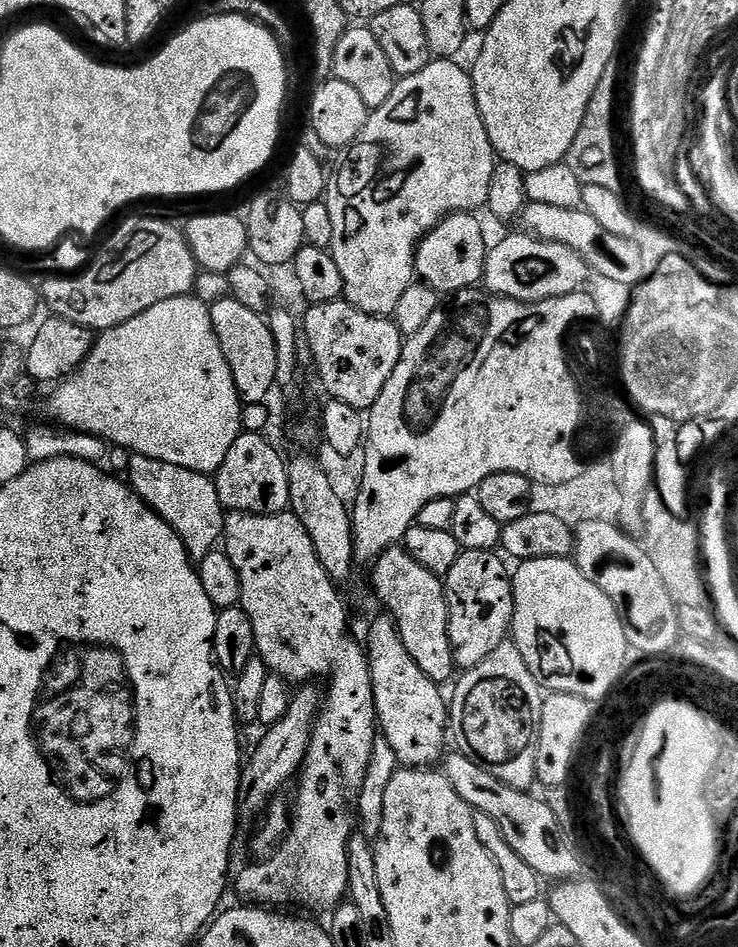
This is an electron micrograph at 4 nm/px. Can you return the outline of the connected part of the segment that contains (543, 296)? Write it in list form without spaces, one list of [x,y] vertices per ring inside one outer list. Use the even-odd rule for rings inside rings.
[[[515,234],[489,247],[484,260],[483,287],[491,295],[506,296],[510,300],[521,300],[533,304],[581,291],[585,287],[590,269],[584,259],[574,250],[561,244],[539,240],[536,236]]]

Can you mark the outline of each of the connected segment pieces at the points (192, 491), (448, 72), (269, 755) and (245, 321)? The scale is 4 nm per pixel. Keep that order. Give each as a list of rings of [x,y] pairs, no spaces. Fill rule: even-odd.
[[[149,456],[129,457],[129,485],[180,536],[194,560],[203,559],[223,539],[226,510],[221,506],[215,481],[205,473],[163,463]]]
[[[439,58],[433,59],[431,64],[426,66],[426,70],[418,70],[418,74],[410,74],[409,76],[397,79],[396,89],[390,94],[390,98],[386,98],[386,102],[381,108],[373,108],[369,111],[368,120],[362,126],[362,130],[358,134],[358,138],[350,147],[347,149],[346,155],[348,157],[344,160],[344,165],[336,172],[336,177],[333,175],[328,181],[328,186],[326,189],[326,203],[328,209],[330,210],[330,218],[332,219],[333,229],[334,229],[334,242],[330,249],[332,257],[334,258],[335,264],[338,266],[338,270],[342,274],[342,286],[344,287],[343,299],[347,300],[348,303],[354,305],[358,310],[362,310],[366,314],[371,316],[382,316],[385,318],[395,317],[396,311],[398,310],[398,301],[402,298],[402,294],[406,290],[406,286],[410,286],[416,279],[416,250],[420,247],[420,241],[432,231],[433,228],[437,228],[440,225],[440,221],[444,220],[448,216],[455,216],[457,214],[472,214],[477,210],[475,208],[483,209],[488,203],[488,195],[490,194],[490,178],[494,175],[494,170],[498,163],[498,157],[494,146],[490,142],[490,138],[486,134],[486,126],[482,122],[482,114],[478,110],[478,102],[476,101],[476,95],[474,94],[474,86],[472,85],[472,78],[467,67],[459,68],[456,65],[457,61],[455,59],[442,60]]]
[[[308,682],[295,689],[289,699],[288,712],[278,718],[278,722],[267,725],[264,737],[256,744],[252,757],[247,757],[240,774],[240,793],[238,794],[238,828],[241,833],[251,833],[257,827],[258,821],[268,810],[268,805],[281,795],[284,783],[295,777],[304,764],[306,754],[310,750],[312,732],[316,728],[316,719],[326,703],[325,693],[316,682]]]
[[[231,298],[214,302],[210,305],[210,311],[218,346],[222,346],[222,354],[226,354],[226,362],[230,366],[230,374],[234,378],[234,386],[241,401],[245,405],[265,403],[272,387],[275,389],[278,384],[278,354],[274,346],[274,334],[267,319],[261,313],[249,310],[247,306],[242,306],[242,302]]]

